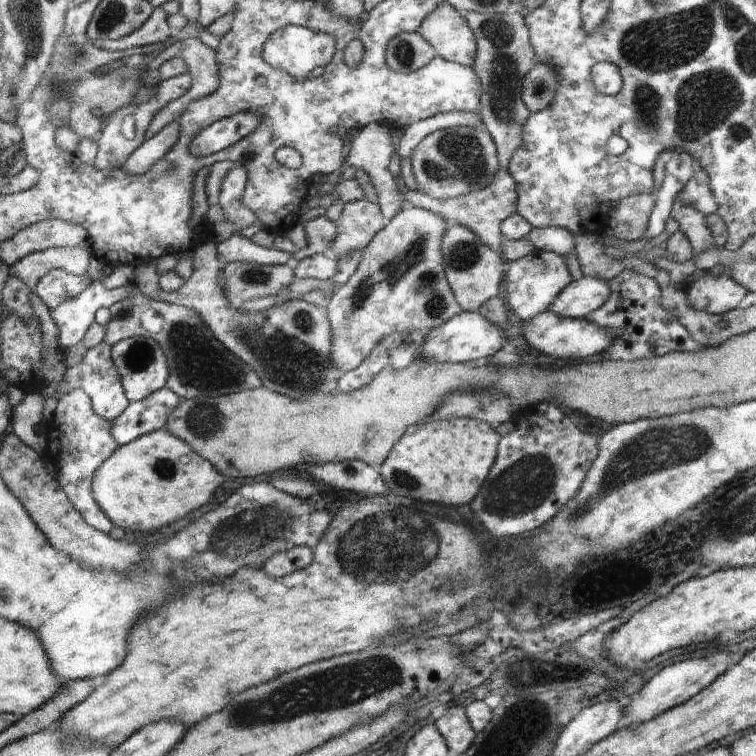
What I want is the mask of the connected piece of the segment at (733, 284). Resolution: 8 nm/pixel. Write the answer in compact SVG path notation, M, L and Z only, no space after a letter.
M706 271L706 274L699 274L699 278L687 286L685 293L692 308L721 315L736 308L747 290L730 276L715 277Z

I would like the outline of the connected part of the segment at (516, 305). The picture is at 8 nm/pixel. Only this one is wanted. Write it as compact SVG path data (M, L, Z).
M536 250L512 261L506 267L506 304L523 321L548 311L556 296L573 281L566 260L550 251Z

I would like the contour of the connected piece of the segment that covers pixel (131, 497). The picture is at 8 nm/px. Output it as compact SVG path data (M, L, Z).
M166 428L150 431L116 450L97 468L91 491L114 527L153 531L208 503L226 477Z

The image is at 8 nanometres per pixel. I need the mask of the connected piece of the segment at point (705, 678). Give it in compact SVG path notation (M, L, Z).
M720 652L709 658L694 658L664 666L655 676L637 693L630 693L629 704L625 706L624 723L626 727L637 727L638 725L651 721L659 714L685 703L689 698L704 690L709 684L718 678L724 671L728 670L730 656L726 652Z

